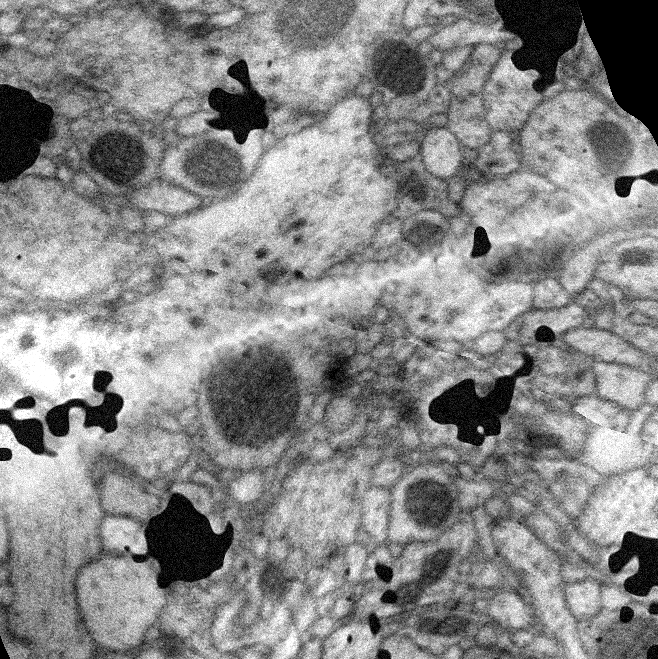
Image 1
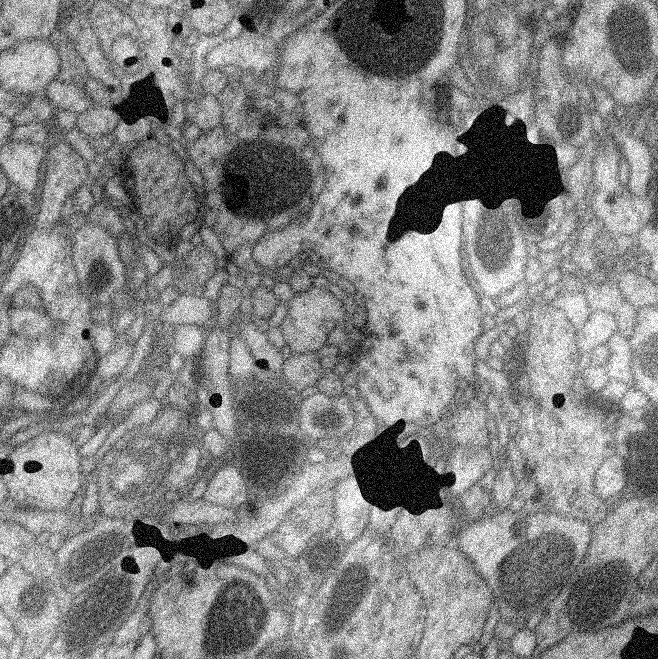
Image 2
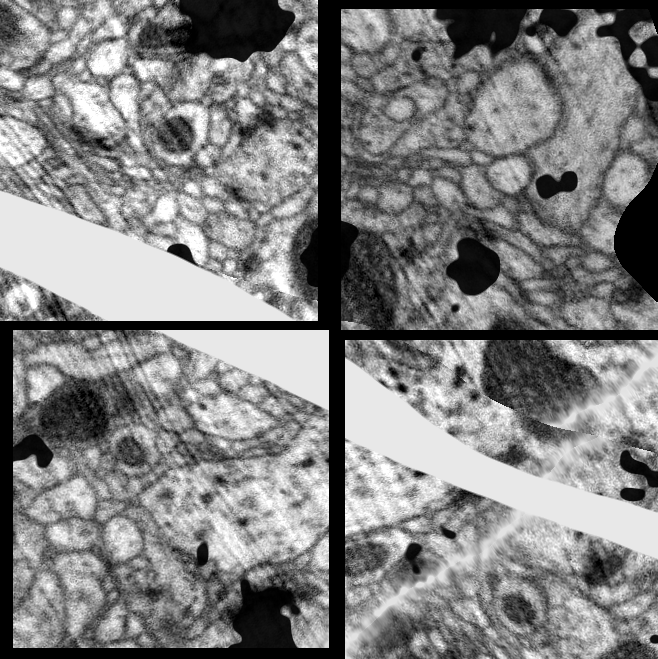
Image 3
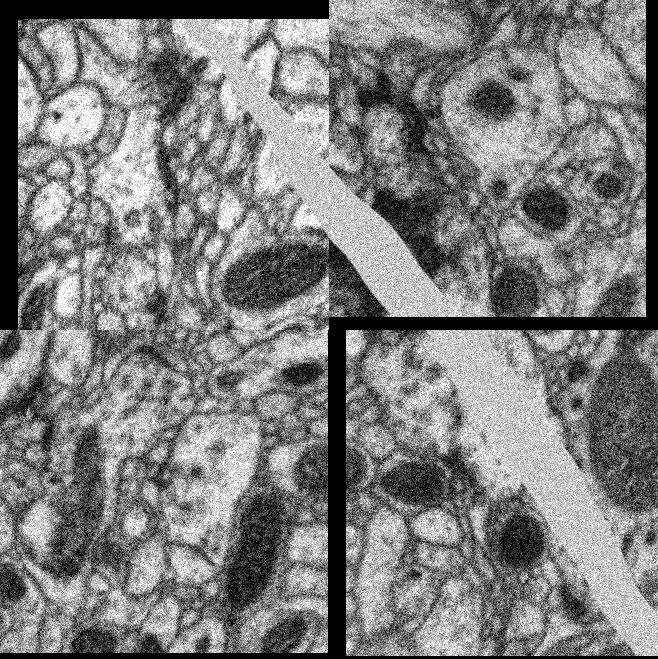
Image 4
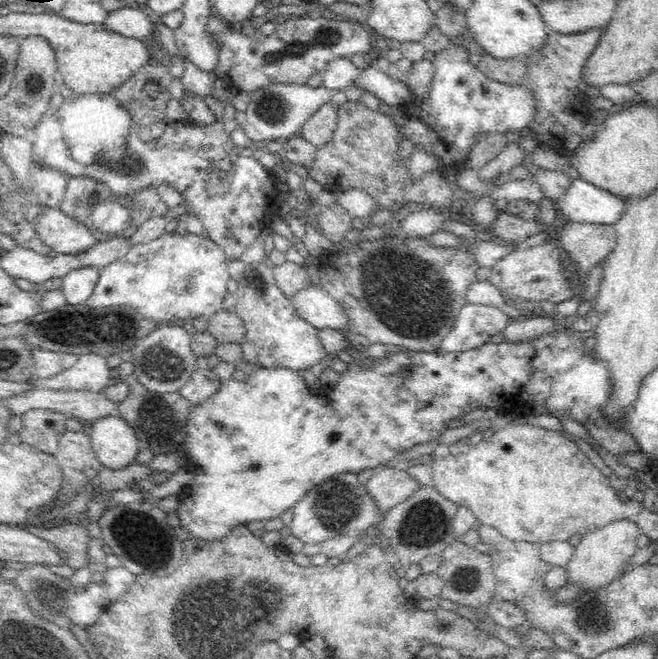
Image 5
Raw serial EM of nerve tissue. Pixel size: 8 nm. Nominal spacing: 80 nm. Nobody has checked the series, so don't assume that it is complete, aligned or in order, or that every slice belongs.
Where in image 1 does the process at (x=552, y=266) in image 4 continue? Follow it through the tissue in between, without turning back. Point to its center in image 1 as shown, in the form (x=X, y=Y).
(x=161, y=196)

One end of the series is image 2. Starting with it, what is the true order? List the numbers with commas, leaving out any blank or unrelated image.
2, 3, 1, 5, 4

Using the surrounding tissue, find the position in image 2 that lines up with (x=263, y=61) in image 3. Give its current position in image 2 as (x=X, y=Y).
(x=76, y=149)

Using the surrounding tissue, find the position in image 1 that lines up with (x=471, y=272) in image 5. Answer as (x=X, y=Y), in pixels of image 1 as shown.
(x=204, y=438)

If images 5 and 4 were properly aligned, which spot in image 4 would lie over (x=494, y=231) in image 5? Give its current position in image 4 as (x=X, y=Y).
(x=225, y=186)

